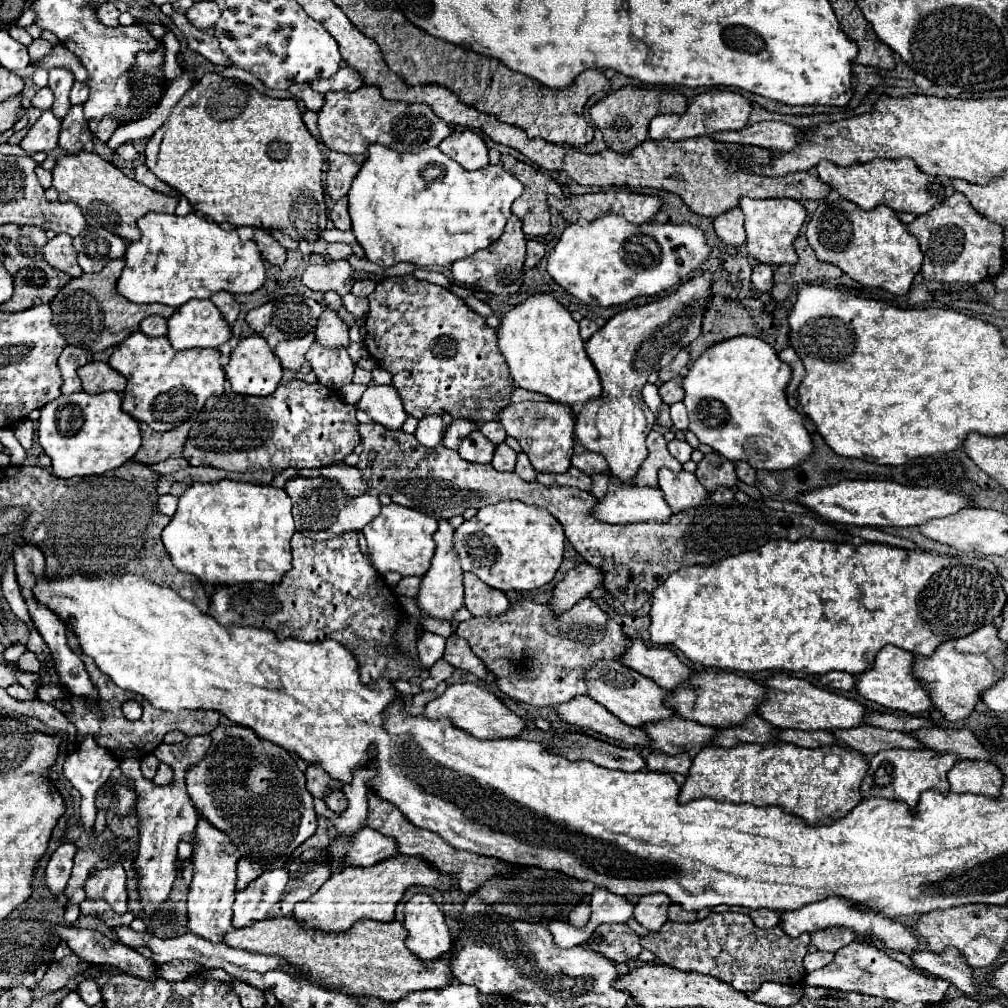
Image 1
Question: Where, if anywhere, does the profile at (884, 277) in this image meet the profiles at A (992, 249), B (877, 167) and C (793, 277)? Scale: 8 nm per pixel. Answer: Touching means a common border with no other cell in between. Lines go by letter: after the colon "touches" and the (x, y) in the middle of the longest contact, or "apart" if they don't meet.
A: touches (919, 246)
B: touches (859, 205)
C: touches (816, 256)

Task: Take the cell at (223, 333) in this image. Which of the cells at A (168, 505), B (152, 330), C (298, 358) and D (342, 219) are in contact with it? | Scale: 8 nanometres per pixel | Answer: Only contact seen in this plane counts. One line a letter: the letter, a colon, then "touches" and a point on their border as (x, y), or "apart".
A: apart
B: touches (167, 327)
C: apart
D: apart

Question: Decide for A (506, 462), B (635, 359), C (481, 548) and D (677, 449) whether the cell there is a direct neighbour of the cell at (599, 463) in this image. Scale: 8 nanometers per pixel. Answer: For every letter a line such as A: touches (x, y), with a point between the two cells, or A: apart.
A: apart
B: touches (595, 452)
C: apart
D: apart

